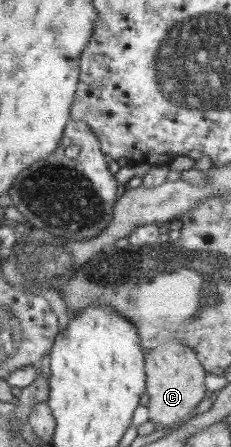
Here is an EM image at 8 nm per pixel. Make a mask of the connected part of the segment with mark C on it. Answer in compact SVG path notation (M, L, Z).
M160 342L144 353L145 394L148 396L147 418L155 428L166 428L177 424L189 416L197 403L209 395L204 387L203 377L206 372L202 369L197 355L185 344L180 342Z

